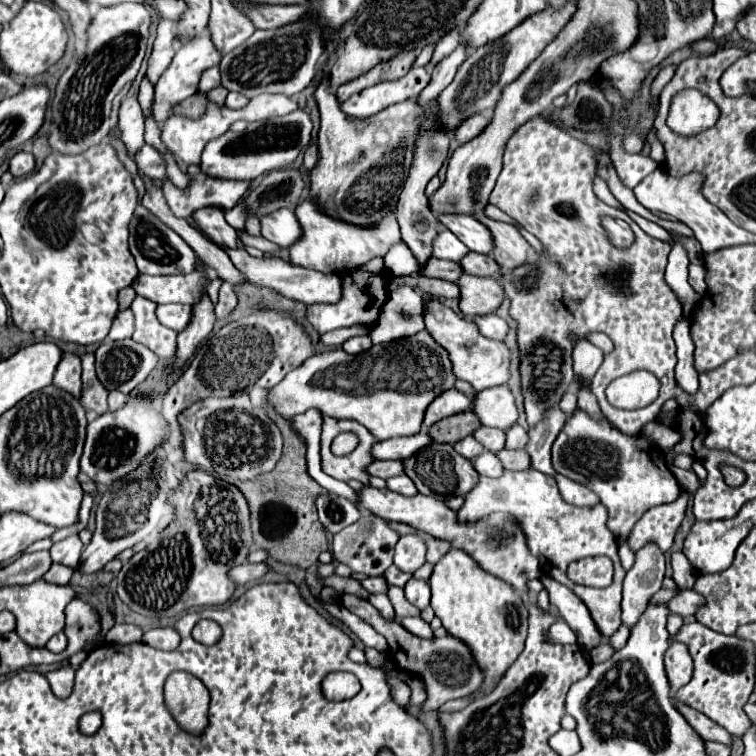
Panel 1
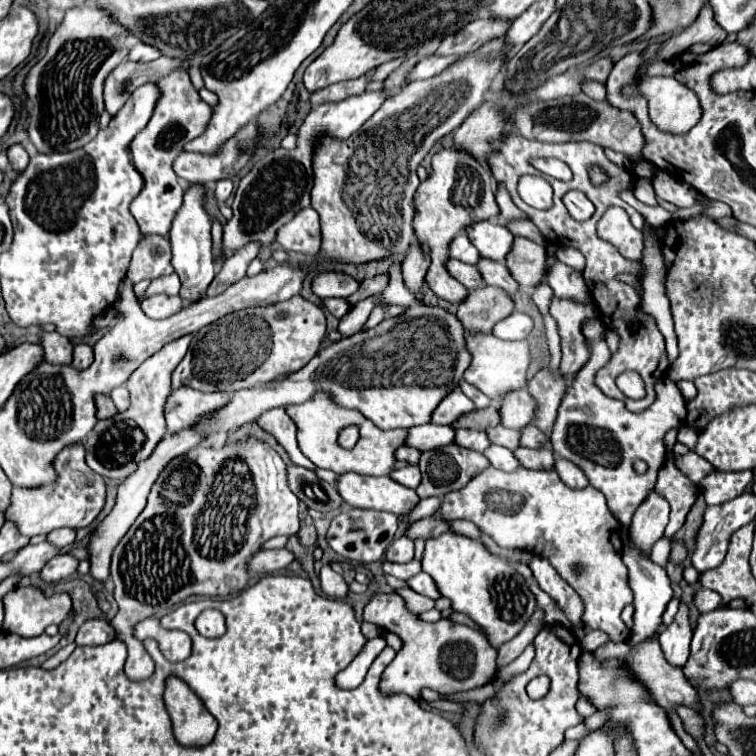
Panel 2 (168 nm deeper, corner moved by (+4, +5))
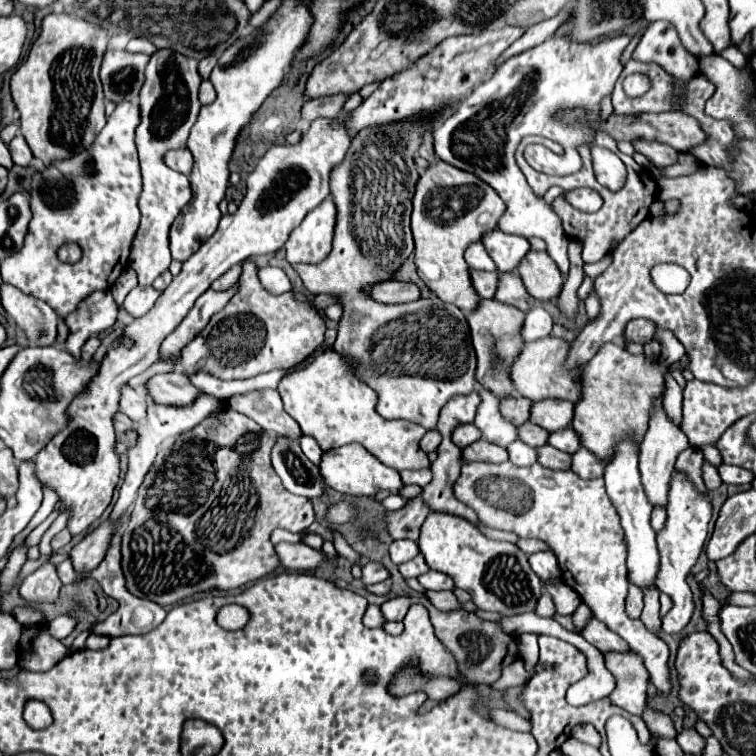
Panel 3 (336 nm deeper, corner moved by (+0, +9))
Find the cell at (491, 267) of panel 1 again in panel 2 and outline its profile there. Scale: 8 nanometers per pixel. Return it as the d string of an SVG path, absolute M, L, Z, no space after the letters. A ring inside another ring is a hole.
M480 258L476 266L478 266L478 270L480 270L480 274L482 274L482 278L484 278L486 284L504 288L508 294L514 294L518 290L518 282L510 276L508 268L502 262Z

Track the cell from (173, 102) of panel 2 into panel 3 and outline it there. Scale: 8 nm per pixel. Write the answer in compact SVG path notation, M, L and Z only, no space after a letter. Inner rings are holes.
M156 50L150 56L146 66L146 82L140 90L140 118L142 122L136 128L136 146L140 154L144 190L140 194L140 228L132 242L130 252L130 266L136 270L138 284L150 286L162 272L170 266L170 248L166 242L166 234L170 230L170 222L180 214L180 210L190 200L190 182L184 174L166 168L162 162L162 154L166 150L186 146L186 138L190 128L194 126L202 104L198 102L198 88L200 88L200 74L198 62L190 60L174 50Z

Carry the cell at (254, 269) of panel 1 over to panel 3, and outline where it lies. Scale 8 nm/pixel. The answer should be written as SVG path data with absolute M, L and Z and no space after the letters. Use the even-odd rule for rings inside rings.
M390 280L390 282L380 282L378 286L370 286L370 296L382 304L404 304L418 300L420 290L412 282Z

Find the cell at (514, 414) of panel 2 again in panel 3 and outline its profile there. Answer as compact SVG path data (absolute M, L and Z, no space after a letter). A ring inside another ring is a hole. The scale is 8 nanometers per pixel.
M566 400L534 402L534 410L530 412L530 422L538 422L538 426L550 432L572 426L572 418L574 418L574 402Z

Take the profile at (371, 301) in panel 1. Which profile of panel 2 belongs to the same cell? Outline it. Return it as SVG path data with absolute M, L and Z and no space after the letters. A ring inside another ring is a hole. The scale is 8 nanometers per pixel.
M324 300L322 304L324 304L324 308L326 308L334 318L338 318L338 320L350 310L350 304L348 304L346 300Z

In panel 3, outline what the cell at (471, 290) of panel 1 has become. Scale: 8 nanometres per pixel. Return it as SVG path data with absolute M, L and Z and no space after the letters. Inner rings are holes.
M494 298L492 300L480 300L478 308L472 310L470 314L466 314L470 334L472 334L472 344L474 344L474 350L478 356L476 378L486 390L490 390L498 398L516 394L516 388L510 380L510 368L524 348L524 338L522 338L524 318L526 318L526 314L520 312L518 308L496 302Z

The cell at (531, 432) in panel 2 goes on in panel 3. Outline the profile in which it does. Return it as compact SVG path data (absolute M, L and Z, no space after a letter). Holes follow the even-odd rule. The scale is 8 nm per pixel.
M558 430L550 434L550 446L564 450L568 454L574 454L580 448L580 436L574 430Z

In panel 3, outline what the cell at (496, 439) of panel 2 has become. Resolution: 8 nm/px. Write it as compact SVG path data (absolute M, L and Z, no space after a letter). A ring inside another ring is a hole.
M532 422L518 426L518 438L522 442L526 442L528 446L534 446L534 448L548 444L548 434L550 434L548 430L544 430L544 428L540 428L538 424L532 424Z

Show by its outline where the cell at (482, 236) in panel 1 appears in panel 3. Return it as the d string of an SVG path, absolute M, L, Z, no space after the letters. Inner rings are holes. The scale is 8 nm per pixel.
M500 230L486 234L486 238L482 238L482 244L494 260L498 272L512 272L514 268L518 268L518 264L530 250L530 242L526 238L502 234Z

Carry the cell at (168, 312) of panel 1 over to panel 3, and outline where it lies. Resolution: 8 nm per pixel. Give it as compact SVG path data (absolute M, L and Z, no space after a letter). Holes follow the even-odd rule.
M136 286L128 292L128 296L120 304L120 308L126 310L130 316L142 316L142 314L146 314L146 310L150 310L150 306L154 306L158 294L162 294L162 292L154 290L152 286Z

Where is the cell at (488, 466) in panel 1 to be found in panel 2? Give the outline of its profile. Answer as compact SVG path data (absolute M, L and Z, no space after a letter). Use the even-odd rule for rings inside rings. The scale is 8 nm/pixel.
M492 444L492 446L488 446L488 448L484 450L484 456L488 458L488 462L490 462L494 468L498 468L498 470L502 470L502 472L512 472L514 468L518 468L518 460L514 458L512 450L508 450L508 448L502 448L502 446Z

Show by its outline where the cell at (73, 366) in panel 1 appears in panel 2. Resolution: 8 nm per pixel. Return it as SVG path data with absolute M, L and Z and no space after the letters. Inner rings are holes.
M40 332L40 344L50 364L72 364L72 342L58 332Z

